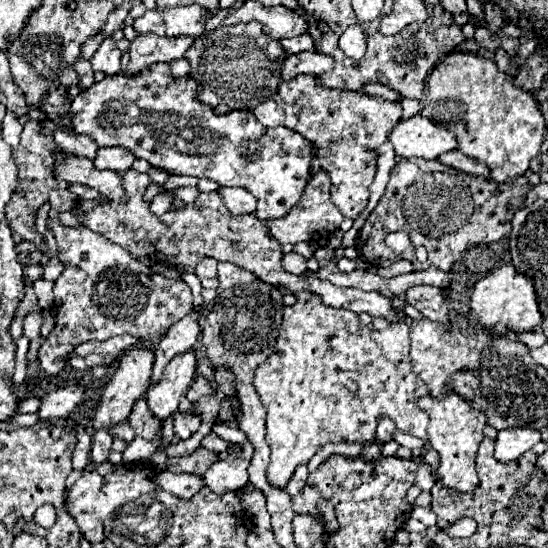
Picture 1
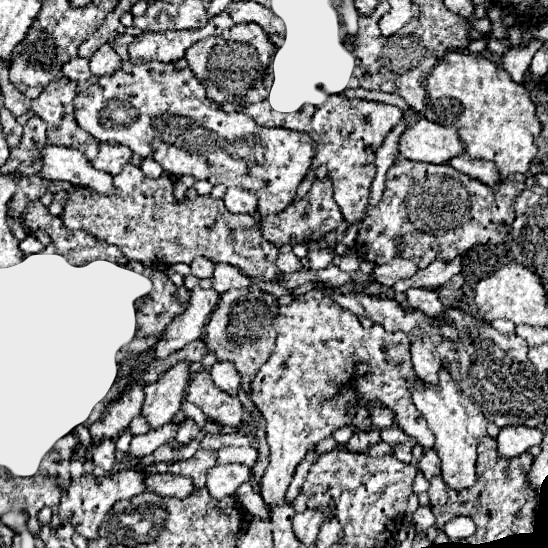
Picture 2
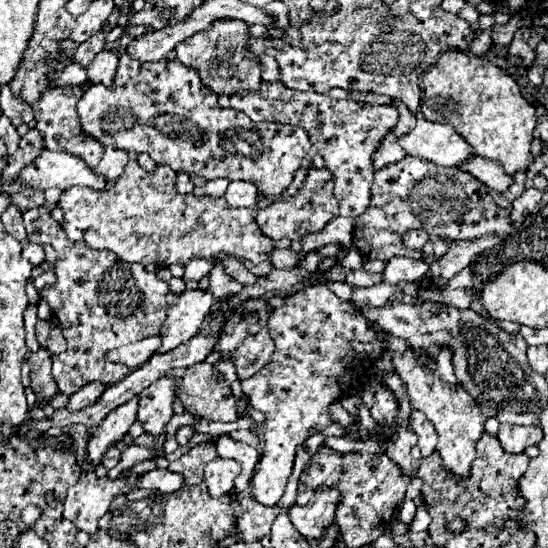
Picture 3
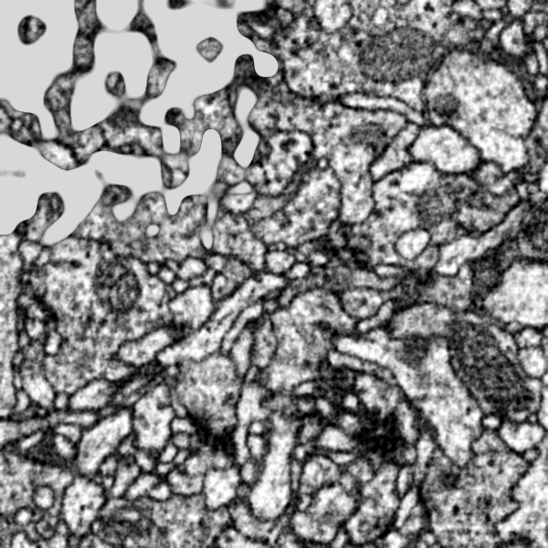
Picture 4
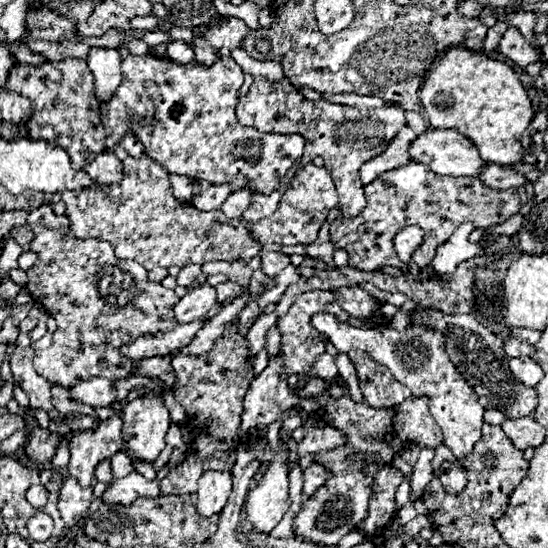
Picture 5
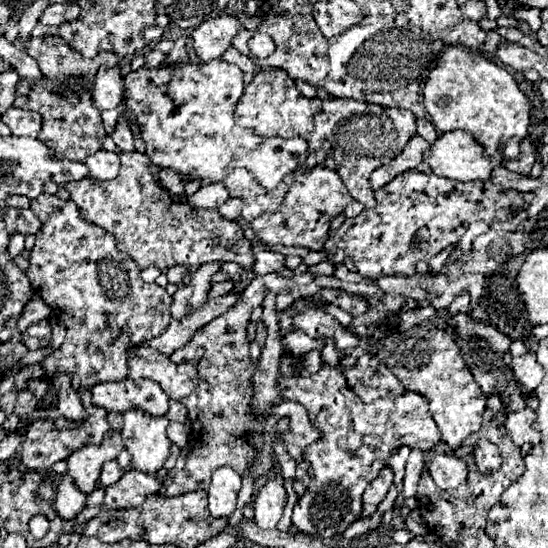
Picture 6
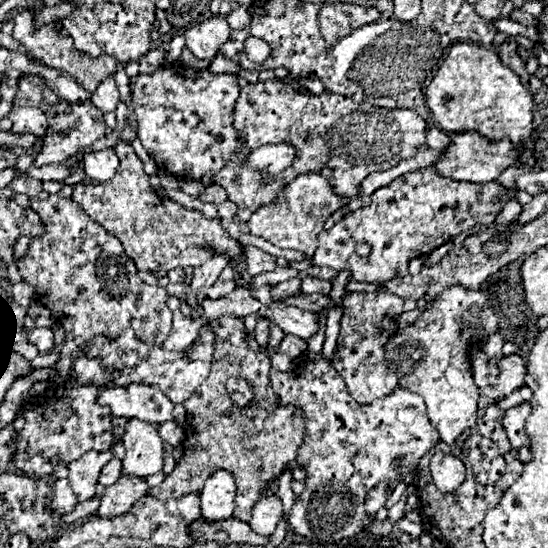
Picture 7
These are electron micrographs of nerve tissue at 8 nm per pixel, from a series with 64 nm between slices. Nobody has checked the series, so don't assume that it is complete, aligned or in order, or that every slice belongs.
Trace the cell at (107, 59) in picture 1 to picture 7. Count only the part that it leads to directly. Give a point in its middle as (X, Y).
(106, 97)

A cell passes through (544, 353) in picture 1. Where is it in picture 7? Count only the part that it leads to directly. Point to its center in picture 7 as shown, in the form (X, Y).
(513, 370)

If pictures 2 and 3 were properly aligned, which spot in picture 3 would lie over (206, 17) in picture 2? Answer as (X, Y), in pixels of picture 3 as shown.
(194, 13)

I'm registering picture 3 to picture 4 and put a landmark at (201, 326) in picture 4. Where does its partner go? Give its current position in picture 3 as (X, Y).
(194, 330)

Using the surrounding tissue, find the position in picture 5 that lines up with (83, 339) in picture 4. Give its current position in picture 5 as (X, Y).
(79, 334)

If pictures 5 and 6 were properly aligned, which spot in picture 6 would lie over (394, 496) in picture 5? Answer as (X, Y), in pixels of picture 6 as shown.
(385, 490)

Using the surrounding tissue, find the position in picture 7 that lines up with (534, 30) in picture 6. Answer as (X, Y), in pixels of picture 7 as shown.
(544, 26)

